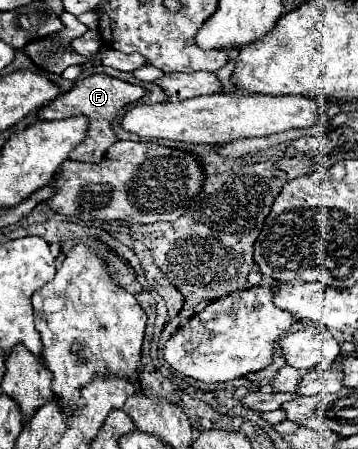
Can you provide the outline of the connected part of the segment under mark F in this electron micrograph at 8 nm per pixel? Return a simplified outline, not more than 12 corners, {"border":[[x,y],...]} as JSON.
{"border":[[107,74],[75,82],[39,120],[87,116],[69,158],[93,164],[117,142],[111,122],[145,96]]}

